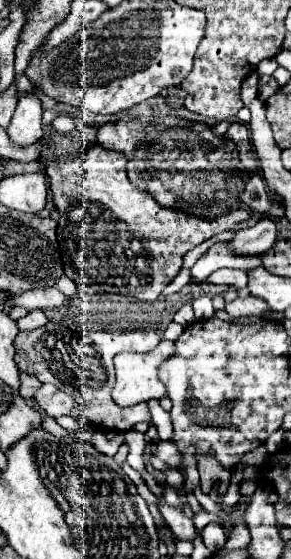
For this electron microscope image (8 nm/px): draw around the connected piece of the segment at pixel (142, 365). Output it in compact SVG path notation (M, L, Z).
M160 341L160 345L148 353L128 353L128 357L116 357L116 385L112 391L114 401L120 407L146 403L150 399L166 397L166 387L158 379L158 367L172 357L174 343Z

